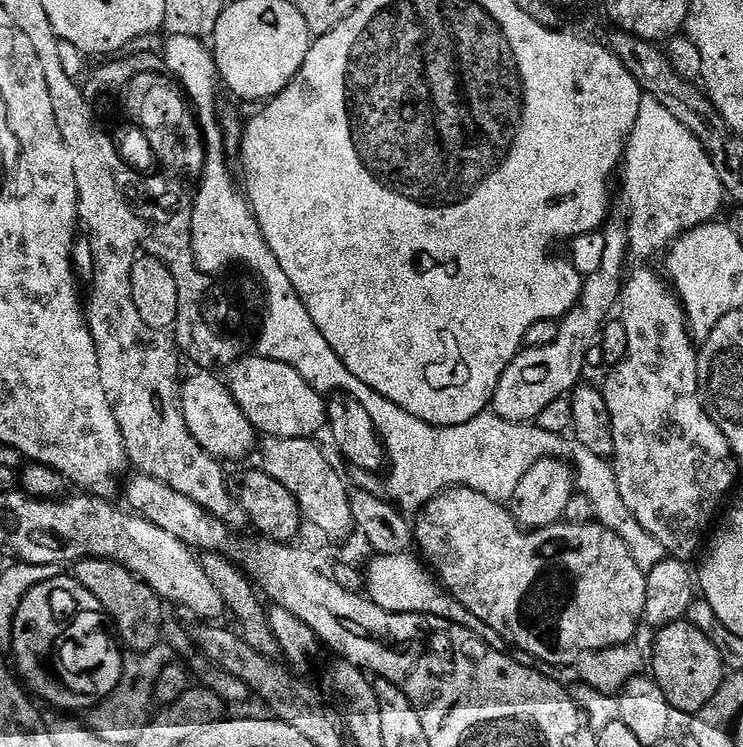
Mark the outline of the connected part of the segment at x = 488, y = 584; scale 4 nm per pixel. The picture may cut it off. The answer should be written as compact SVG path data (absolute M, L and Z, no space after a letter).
M449 488L448 491L440 493L428 504L420 509L414 520L414 540L420 549L419 555L430 565L431 571L435 573L441 584L451 592L452 596L474 614L474 618L482 618L490 630L498 630L498 634L509 645L521 648L529 652L536 660L541 660L547 666L563 666L574 664L587 652L601 652L603 648L613 648L619 644L633 643L637 638L636 627L641 626L645 619L644 607L646 606L646 573L640 569L638 562L630 554L626 542L618 538L609 528L605 528L599 522L592 524L568 524L561 522L549 528L538 528L525 530L517 524L511 511L501 501L486 498L486 494L478 494L469 488Z

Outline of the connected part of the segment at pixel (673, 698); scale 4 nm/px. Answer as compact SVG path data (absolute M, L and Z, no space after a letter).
M680 619L673 624L666 625L655 633L656 645L650 656L651 675L668 699L668 705L677 713L693 708L693 713L700 713L718 694L718 690L725 682L726 669L724 659L720 656L718 646L702 630L688 623L687 619Z

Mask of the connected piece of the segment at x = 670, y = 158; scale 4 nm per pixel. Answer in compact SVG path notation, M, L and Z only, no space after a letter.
M646 102L640 107L638 122L634 124L634 130L631 136L626 141L626 149L622 161L622 176L624 172L624 192L628 195L628 208L632 213L626 216L626 231L628 234L628 247L631 255L636 256L652 256L655 252L663 253L675 240L683 236L685 232L689 232L692 228L697 228L703 224L713 223L717 219L716 216L720 212L720 207L726 201L726 193L720 181L720 175L715 170L709 172L688 172L688 140L690 141L690 133L688 128L682 123L678 122L678 118L674 118L674 114L670 114L670 110L666 110L666 106L657 104L655 102Z

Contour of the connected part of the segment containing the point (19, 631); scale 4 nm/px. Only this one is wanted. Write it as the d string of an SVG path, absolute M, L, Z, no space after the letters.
M68 574L55 576L53 580L47 580L34 586L24 595L18 606L16 617L12 623L10 645L15 671L18 673L23 687L37 701L45 700L50 707L57 708L60 711L57 713L80 714L76 712L84 711L87 713L100 701L105 700L114 690L114 686L118 686L120 675L124 669L125 657L120 656L119 650L116 649L117 637L110 627L109 617L101 610L98 598L94 598L94 594L90 594L90 590L83 588Z

